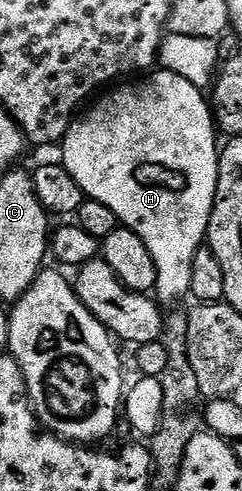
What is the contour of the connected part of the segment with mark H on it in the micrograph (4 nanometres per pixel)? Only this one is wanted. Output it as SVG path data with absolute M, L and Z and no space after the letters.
M156 70L125 84L128 84L125 88L113 87L104 94L109 96L101 95L88 113L85 111L79 118L73 119L62 141L62 163L87 199L110 206L117 221L123 227L134 230L134 234L146 242L146 250L150 250L150 258L154 258L154 266L158 270L155 299L161 309L171 310L183 305L184 299L189 299L194 254L205 243L208 234L220 165L220 148L216 144L218 128L209 97L179 74Z

